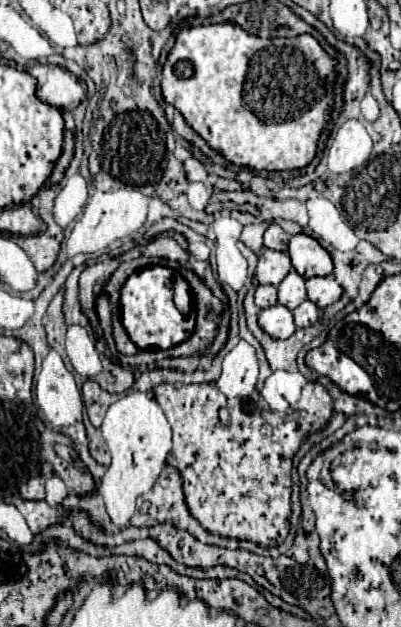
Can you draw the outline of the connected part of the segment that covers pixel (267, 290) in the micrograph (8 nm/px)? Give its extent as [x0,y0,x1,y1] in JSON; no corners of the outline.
[255,284,277,308]

